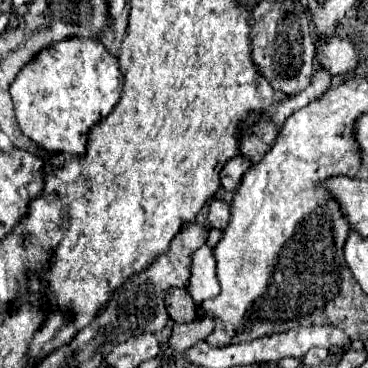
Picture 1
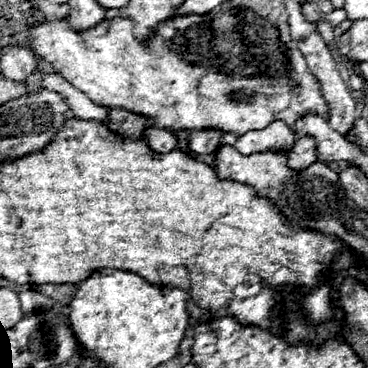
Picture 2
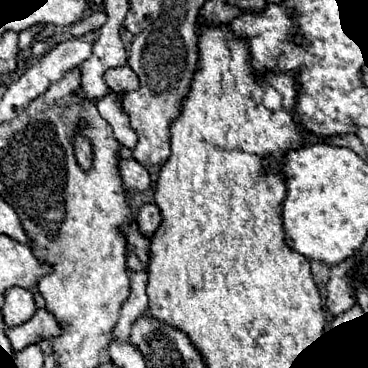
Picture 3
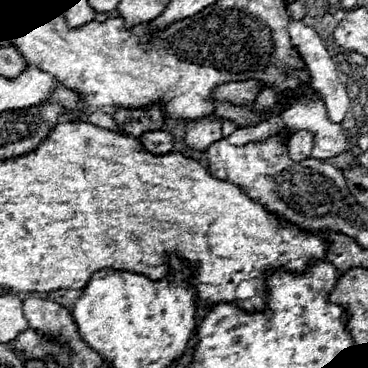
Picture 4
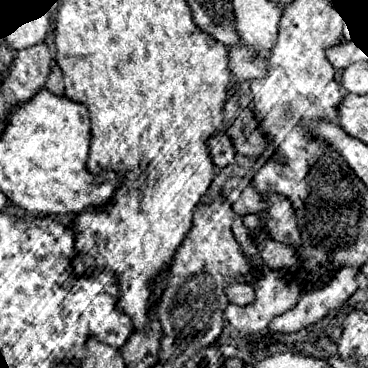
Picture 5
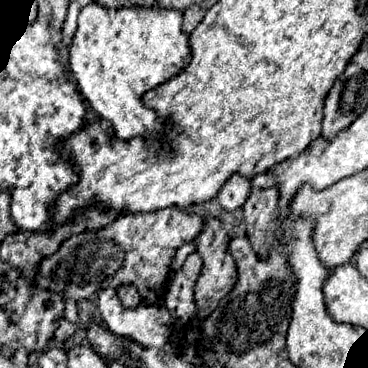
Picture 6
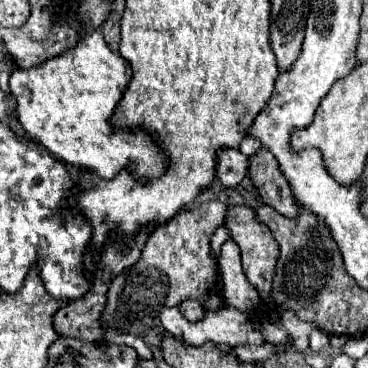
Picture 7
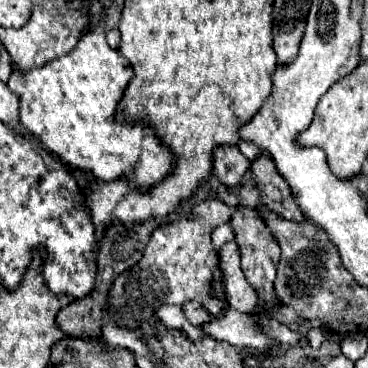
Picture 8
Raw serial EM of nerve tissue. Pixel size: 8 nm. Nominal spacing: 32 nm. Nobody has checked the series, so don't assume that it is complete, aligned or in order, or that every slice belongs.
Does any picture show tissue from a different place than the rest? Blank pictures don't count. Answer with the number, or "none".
none

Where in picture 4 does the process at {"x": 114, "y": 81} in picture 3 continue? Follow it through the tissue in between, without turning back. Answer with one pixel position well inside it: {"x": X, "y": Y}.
{"x": 301, "y": 145}

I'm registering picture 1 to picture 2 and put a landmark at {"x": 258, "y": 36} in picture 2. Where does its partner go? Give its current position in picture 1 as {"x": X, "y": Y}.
{"x": 307, "y": 295}

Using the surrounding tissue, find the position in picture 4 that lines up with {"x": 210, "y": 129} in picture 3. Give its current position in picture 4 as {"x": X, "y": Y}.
{"x": 232, "y": 222}

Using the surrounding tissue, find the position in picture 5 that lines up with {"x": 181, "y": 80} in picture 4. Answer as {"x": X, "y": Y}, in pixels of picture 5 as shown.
{"x": 287, "y": 167}

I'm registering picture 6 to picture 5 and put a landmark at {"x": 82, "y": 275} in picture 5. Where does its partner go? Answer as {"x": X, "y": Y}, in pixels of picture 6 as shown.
{"x": 51, "y": 155}

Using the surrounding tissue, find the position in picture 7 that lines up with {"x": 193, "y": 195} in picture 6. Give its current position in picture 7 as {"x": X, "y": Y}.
{"x": 197, "y": 189}

